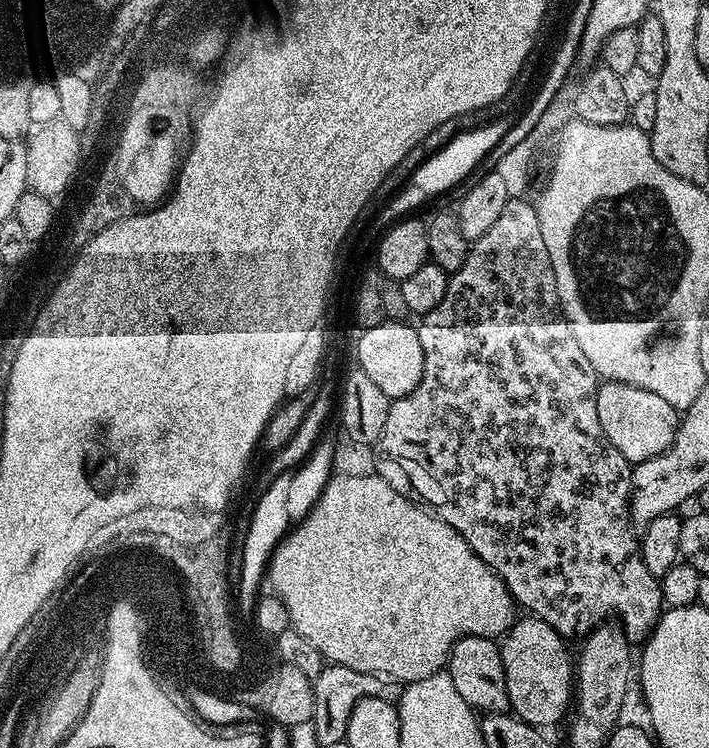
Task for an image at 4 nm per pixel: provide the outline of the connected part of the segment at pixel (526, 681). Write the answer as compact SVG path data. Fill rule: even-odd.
M531 614L523 618L517 619L504 633L500 644L508 707L519 720L533 724L535 728L548 730L551 724L556 724L564 715L569 715L570 705L574 700L574 656L572 652L568 653L568 648L564 645L567 644L565 637L558 635L545 620L538 620Z

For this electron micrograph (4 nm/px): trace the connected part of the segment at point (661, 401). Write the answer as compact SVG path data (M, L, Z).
M613 380L597 387L596 405L598 422L602 422L606 438L612 443L614 450L618 450L618 454L622 454L622 458L626 458L631 465L641 464L667 452L674 442L682 419L681 413L674 406L670 406L666 398L658 398L658 394L650 394L650 390Z

